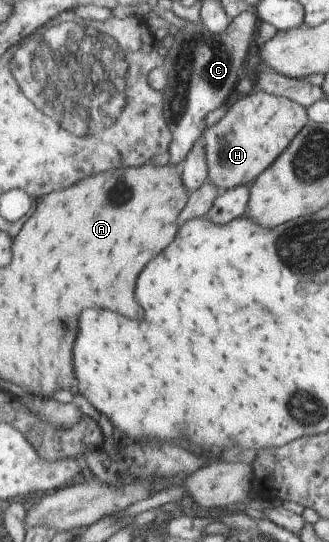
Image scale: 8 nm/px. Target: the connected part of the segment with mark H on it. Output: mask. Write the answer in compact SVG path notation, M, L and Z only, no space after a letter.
M265 91L235 96L229 102L225 116L206 129L206 151L210 170L209 180L221 191L252 185L283 153L291 141L306 128L309 110L301 103Z

